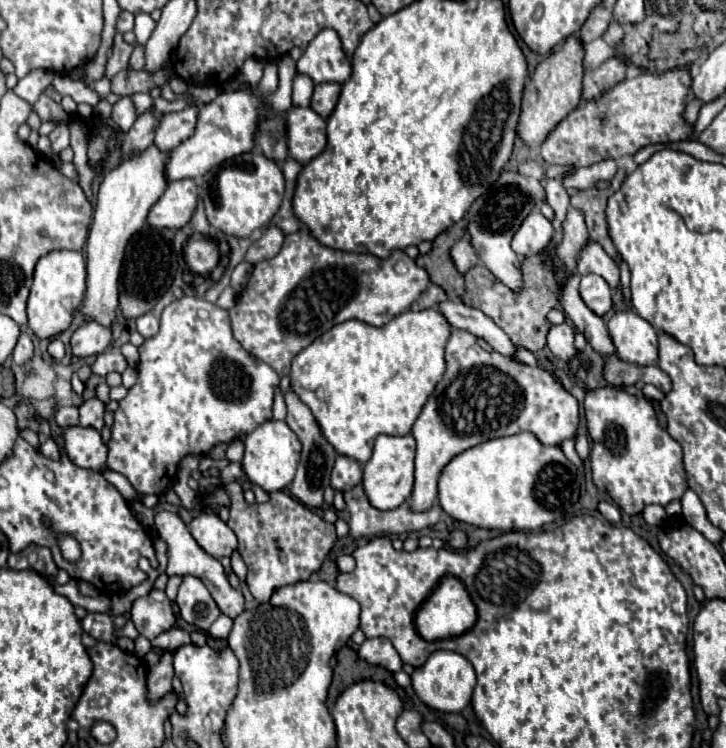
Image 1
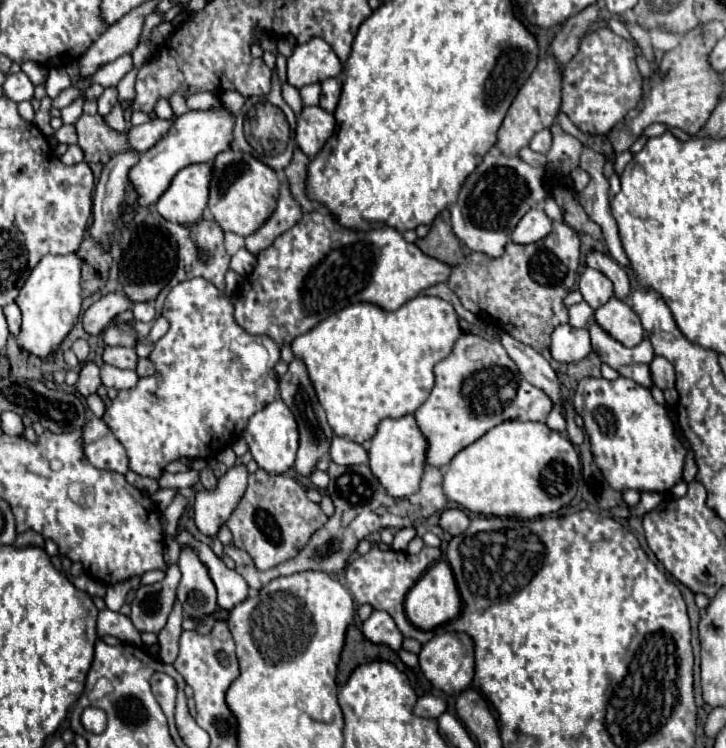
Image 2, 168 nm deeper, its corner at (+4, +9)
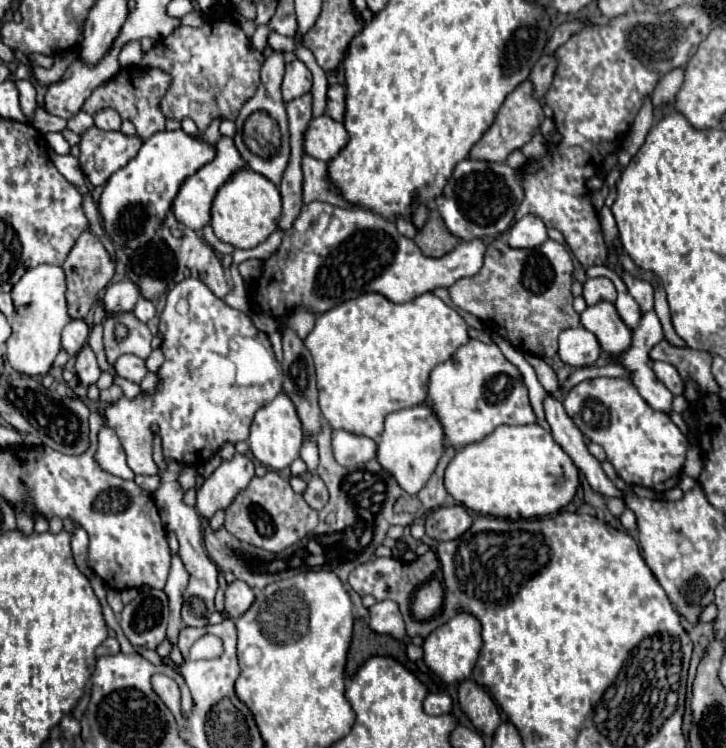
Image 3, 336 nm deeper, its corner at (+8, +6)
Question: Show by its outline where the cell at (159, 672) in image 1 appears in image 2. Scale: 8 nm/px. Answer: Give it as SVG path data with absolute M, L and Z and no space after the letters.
M176 601L174 611L170 613L166 627L158 633L158 639L160 639L158 641L158 645L160 645L160 659L164 663L174 663L174 659L178 657L178 639L180 639L180 633L182 633L182 619L184 619L182 603Z

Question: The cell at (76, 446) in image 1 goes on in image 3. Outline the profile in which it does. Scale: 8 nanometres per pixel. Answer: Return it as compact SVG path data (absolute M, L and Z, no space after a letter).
M102 426L98 432L98 450L94 454L98 466L114 476L120 476L124 480L132 480L134 472L126 464L126 454L122 450L122 444L114 430L108 426Z

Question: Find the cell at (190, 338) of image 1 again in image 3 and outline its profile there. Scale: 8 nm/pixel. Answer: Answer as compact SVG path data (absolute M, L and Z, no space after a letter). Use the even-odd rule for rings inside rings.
M186 278L186 280L178 282L168 292L166 306L160 316L160 334L162 334L162 352L164 352L166 360L160 366L160 370L156 372L156 376L158 376L156 390L152 394L142 392L140 396L136 396L132 400L122 396L118 402L108 404L104 408L104 420L118 434L122 448L126 450L126 456L128 456L128 466L132 468L134 474L158 474L158 466L152 460L154 434L158 434L162 438L164 458L174 458L182 466L186 466L186 464L198 466L202 462L208 462L226 442L236 444L240 440L246 440L254 412L260 410L262 406L266 406L274 396L278 396L282 392L282 368L274 360L274 352L268 342L268 336L252 324L248 314L224 304L198 278ZM234 338L252 338L258 344L262 344L262 348L268 352L266 358L262 356L256 360L256 362L260 362L262 368L256 368L256 370L246 368L244 378L242 378L238 364L228 358L228 352L236 350ZM268 364L272 364L272 366L268 366ZM152 426L158 426L158 432L154 432Z

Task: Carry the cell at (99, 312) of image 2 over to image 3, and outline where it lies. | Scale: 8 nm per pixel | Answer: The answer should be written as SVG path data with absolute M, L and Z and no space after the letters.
M124 280L124 282L116 282L110 284L104 290L102 296L102 306L106 310L106 314L120 314L120 312L130 312L134 308L134 304L140 298L140 290L134 282Z

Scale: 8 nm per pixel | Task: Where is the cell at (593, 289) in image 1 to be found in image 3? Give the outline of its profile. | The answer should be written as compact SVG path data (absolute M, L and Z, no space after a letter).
M588 278L584 282L582 296L584 296L588 306L594 306L594 304L598 304L602 300L614 302L616 300L616 288L608 278Z

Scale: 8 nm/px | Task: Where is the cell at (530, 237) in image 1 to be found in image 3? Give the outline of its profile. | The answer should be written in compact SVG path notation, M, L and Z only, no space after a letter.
M534 214L516 220L516 224L508 230L508 244L512 248L536 248L546 240L548 240L546 226Z

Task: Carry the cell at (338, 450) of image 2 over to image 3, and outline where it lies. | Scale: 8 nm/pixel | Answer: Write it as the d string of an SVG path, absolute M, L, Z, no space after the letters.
M338 430L332 438L332 450L340 466L354 466L374 458L376 442L366 436L356 436L346 430Z

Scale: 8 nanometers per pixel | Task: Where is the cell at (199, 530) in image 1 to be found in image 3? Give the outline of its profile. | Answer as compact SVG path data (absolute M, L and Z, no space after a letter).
M236 454L232 460L222 462L216 472L206 478L196 494L196 510L202 518L210 520L218 510L226 510L236 494L248 486L254 476L254 464L248 456Z

